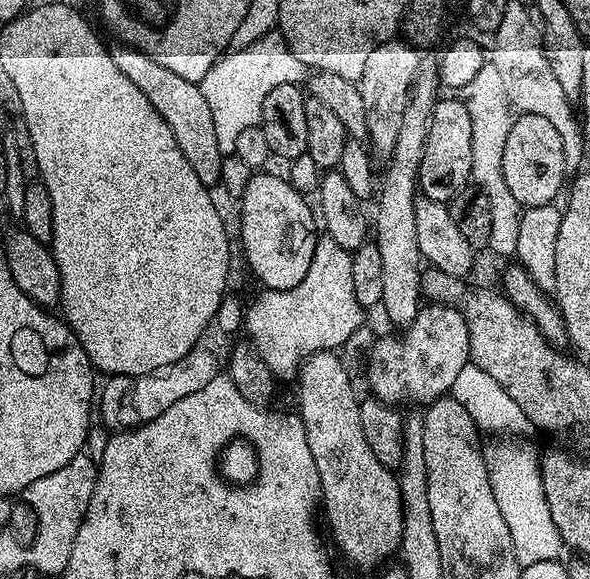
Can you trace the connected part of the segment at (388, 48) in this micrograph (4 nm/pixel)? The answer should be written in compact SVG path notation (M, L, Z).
M392 41L380 43L369 56L365 73L358 79L357 84L362 100L365 101L365 113L368 114L368 129L372 140L390 140L394 136L397 130L395 114L401 113L409 105L411 90L421 70L419 55L421 55L420 48L412 47L406 41Z

